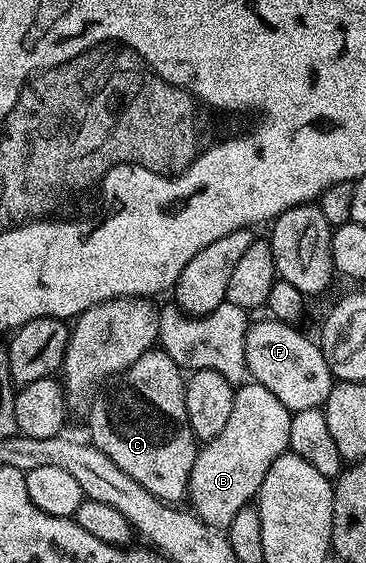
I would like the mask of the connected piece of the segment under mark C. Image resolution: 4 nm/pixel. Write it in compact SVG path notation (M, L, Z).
M152 350L141 354L141 358L122 373L119 382L119 388L113 389L108 396L100 395L89 409L90 443L117 462L117 466L121 466L121 470L125 470L125 474L129 474L133 482L139 482L149 494L162 501L179 502L182 496L188 495L197 451L197 441L189 426L189 410L185 410L185 372L169 354Z

